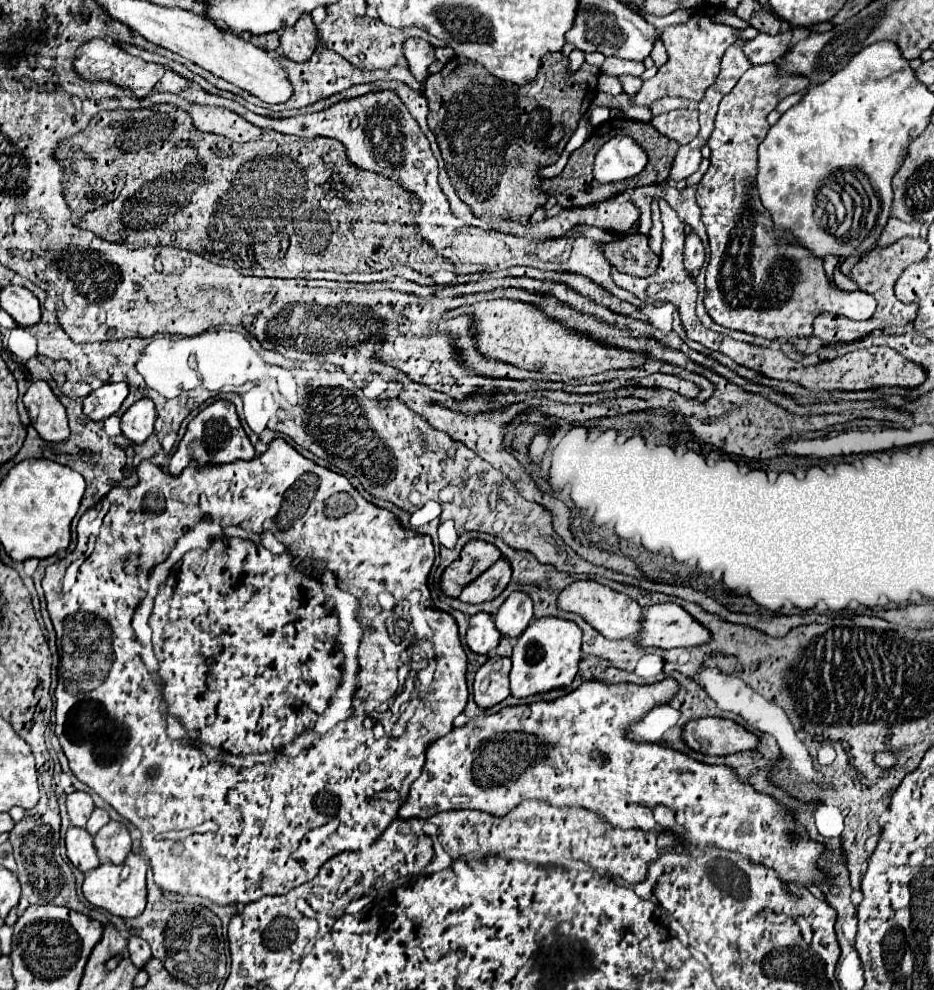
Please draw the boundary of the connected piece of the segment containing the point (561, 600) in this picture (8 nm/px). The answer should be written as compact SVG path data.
M592 579L574 581L572 585L568 585L558 597L558 607L566 609L566 611L580 613L590 625L594 625L594 629L598 629L608 639L636 637L644 623L644 613L642 613L644 609L632 597L612 591L610 587L600 585L598 581L592 581Z

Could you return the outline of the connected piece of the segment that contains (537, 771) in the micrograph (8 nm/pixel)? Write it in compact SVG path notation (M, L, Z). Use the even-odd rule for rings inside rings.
M672 677L652 685L610 685L590 679L554 701L504 707L498 713L486 715L482 719L484 723L476 719L468 721L428 747L422 775L412 783L408 801L400 807L400 817L430 819L434 813L448 809L478 809L494 815L506 815L524 799L538 799L554 807L582 807L594 811L618 829L660 833L664 829L654 819L654 807L666 805L674 811L674 821L680 831L678 835L692 841L692 845L736 851L756 865L773 868L788 885L794 883L800 887L812 887L830 881L832 877L818 867L818 859L826 853L826 845L806 839L806 835L794 835L798 821L792 809L784 807L774 797L756 791L728 765L706 765L668 745L628 739L628 727L634 721L640 721L654 707L668 703L678 693L678 687L678 681Z

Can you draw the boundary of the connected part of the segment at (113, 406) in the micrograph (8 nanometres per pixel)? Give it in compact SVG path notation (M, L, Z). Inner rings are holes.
M106 383L92 391L88 397L84 397L84 413L94 419L102 421L110 415L114 415L124 399L128 397L128 383Z

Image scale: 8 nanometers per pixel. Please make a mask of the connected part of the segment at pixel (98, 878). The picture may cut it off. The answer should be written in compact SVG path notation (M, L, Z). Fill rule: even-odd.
M130 853L126 857L126 865L130 867L128 879L122 879L120 877L120 865L112 865L112 863L102 863L98 869L88 871L84 885L82 885L82 891L84 891L84 897L92 905L106 909L112 915L138 917L146 907L146 869L148 869L148 865L142 859L142 855L134 855L134 853Z

